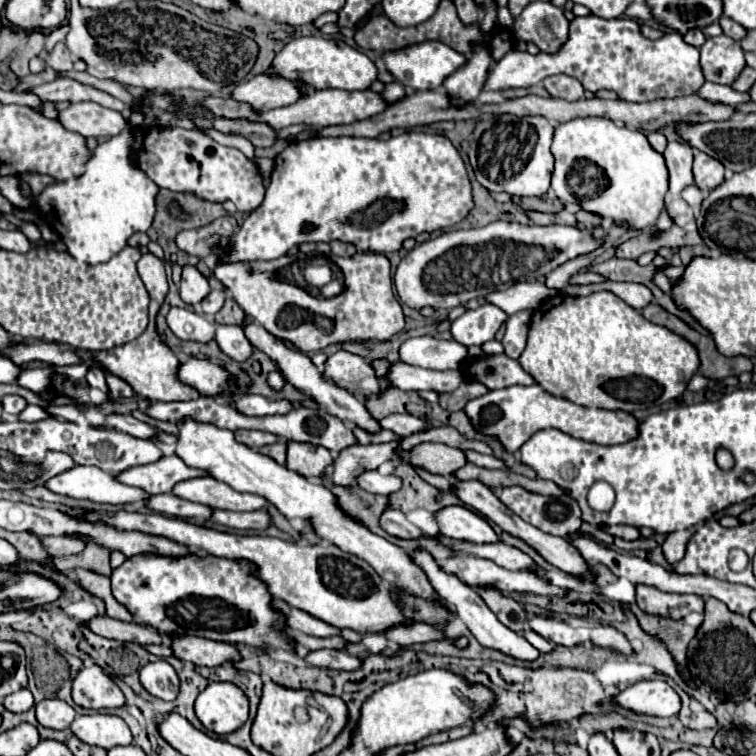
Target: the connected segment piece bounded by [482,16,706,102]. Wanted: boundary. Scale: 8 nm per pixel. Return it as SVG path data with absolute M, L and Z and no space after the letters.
M586 16L574 18L570 22L568 44L564 44L564 48L556 56L548 56L544 52L532 56L528 52L510 50L488 72L482 90L536 86L552 74L568 74L576 78L584 86L584 90L612 90L628 102L648 102L656 98L694 94L706 82L698 62L698 50L686 44L682 36L676 36L672 32L664 34L658 40L648 40L640 34L640 26L636 20L604 20L598 16Z

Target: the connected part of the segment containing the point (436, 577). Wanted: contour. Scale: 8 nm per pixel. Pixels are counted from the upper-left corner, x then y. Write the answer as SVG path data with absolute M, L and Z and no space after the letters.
M416 548L412 550L412 560L416 566L422 568L422 572L426 574L426 578L430 580L432 588L436 590L436 594L456 610L456 614L460 616L460 620L468 626L468 630L476 636L476 640L482 644L482 646L488 646L488 648L496 648L496 650L502 650L514 658L520 658L520 660L536 660L538 658L538 650L534 646L530 646L522 634L516 634L512 632L510 628L506 628L494 614L492 610L484 604L484 600L478 596L478 592L474 588L470 588L468 584L464 584L456 574L448 574L440 568L440 564L434 560L434 556L430 552L426 552L424 548Z

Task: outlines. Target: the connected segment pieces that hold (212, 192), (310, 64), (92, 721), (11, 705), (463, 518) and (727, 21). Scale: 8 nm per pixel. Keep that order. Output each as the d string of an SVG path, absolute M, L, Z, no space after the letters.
M140 126L132 132L130 154L134 166L138 166L158 188L192 194L202 200L220 204L232 200L240 212L252 212L264 200L264 182L256 164L250 162L240 150L222 146L202 132L190 132L184 128Z
M308 36L296 38L276 54L268 72L280 72L286 80L308 80L314 90L342 88L342 90L368 90L378 80L376 64L360 50L348 46L344 40Z
M94 714L94 716L76 716L70 730L86 744L100 748L128 746L132 742L130 728L120 716L112 714Z
M22 688L12 696L4 698L4 708L10 712L24 712L24 710L30 710L32 706L34 706L34 696L28 688Z
M446 506L436 512L436 520L440 532L448 538L472 544L500 542L498 534L492 530L488 520L466 506Z
M722 16L722 18L720 18L720 26L722 26L722 30L724 30L726 36L730 36L730 38L734 38L734 40L738 40L738 42L746 36L746 28L740 26L740 24L736 24L732 18Z

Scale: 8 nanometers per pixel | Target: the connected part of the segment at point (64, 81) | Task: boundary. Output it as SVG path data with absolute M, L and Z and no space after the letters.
M58 78L54 82L48 82L48 84L42 84L42 86L34 86L34 88L28 88L26 92L32 92L36 94L42 102L82 102L82 100L94 100L106 108L112 108L112 110L118 110L122 112L124 104L96 88L90 88L90 86L84 86L84 84L78 84L74 80L68 80L68 78Z

